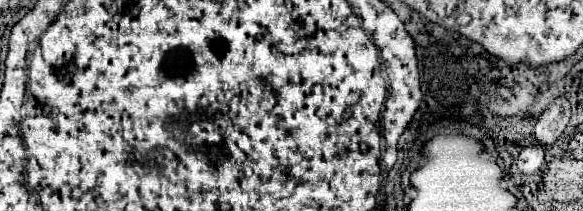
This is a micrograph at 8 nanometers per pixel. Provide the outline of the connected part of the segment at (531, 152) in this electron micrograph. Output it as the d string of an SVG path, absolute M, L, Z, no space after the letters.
M528 145L520 151L516 165L524 175L532 175L540 169L540 165L544 163L544 149L542 145Z

